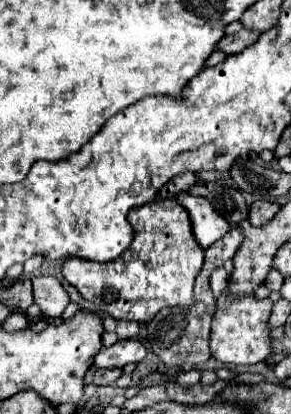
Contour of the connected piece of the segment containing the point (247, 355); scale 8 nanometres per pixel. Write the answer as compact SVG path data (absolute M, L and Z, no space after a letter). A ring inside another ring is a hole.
M227 291L217 299L217 313L213 317L211 327L211 355L217 361L231 363L231 365L253 365L259 361L265 361L267 355L271 355L271 343L269 343L269 329L267 329L267 317L271 313L271 299L255 301L253 295L245 297L243 301L235 301L227 295Z

